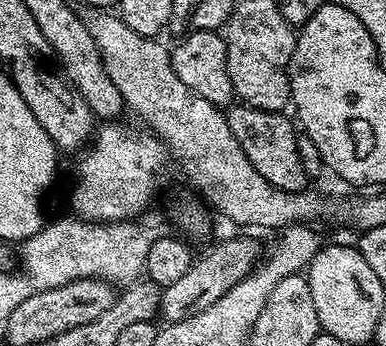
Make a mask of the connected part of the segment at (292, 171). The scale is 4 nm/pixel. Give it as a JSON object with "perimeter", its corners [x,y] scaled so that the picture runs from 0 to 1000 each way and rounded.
{"perimeter":[[[614,298],[591,318],[588,335],[609,402],[619,402],[619,425],[630,425],[640,460],[650,460],[650,483],[661,483],[661,494],[671,494],[671,506],[681,506],[692,529],[702,529],[715,546],[741,552],[780,552],[793,543],[795,514],[769,422],[775,384],[762,353],[756,347],[749,353],[738,341],[736,324],[702,327],[679,315],[653,315],[632,298]]]}

